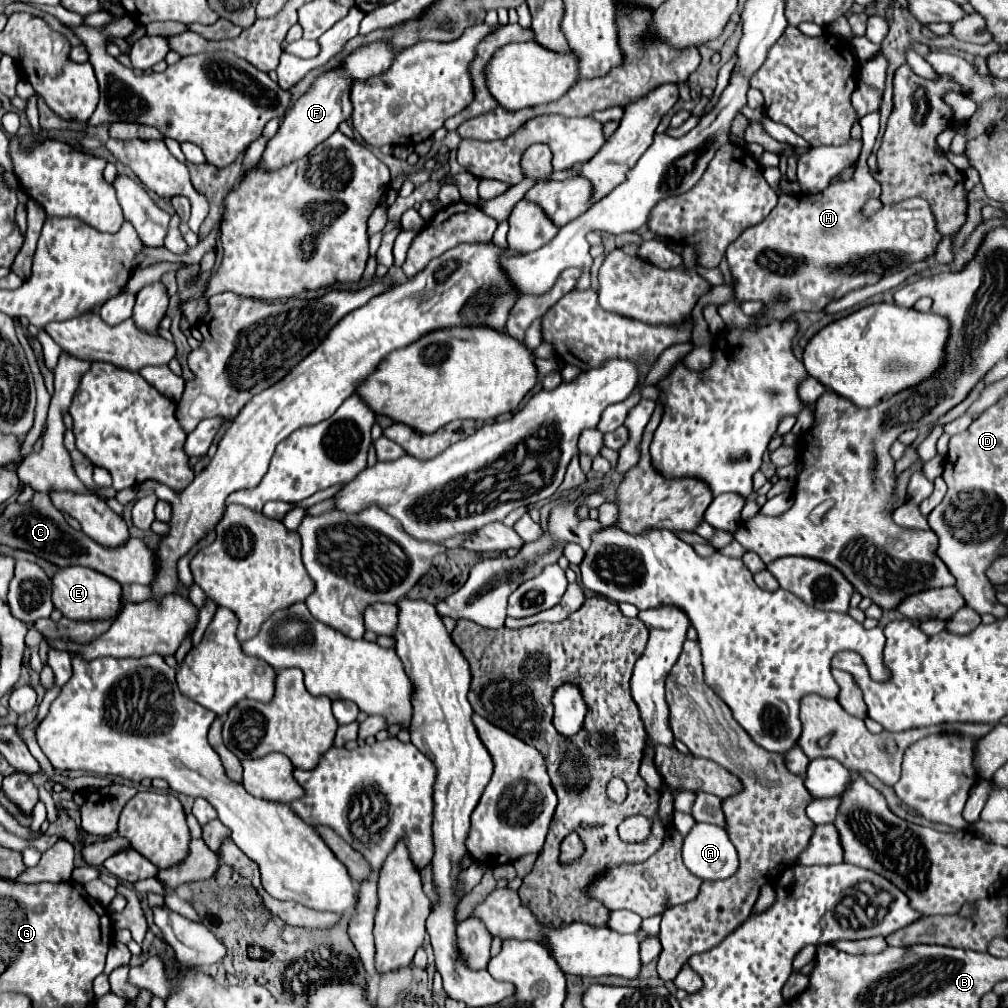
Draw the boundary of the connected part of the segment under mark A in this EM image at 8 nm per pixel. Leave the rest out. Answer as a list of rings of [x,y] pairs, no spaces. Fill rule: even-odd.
[[[694,823],[682,845],[684,865],[700,879],[728,879],[738,869],[738,855],[718,825]]]

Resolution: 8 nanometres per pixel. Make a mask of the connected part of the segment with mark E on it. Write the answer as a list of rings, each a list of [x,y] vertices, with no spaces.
[[[66,567],[58,569],[52,577],[52,603],[64,617],[74,621],[110,619],[118,613],[122,599],[122,585],[88,567]]]

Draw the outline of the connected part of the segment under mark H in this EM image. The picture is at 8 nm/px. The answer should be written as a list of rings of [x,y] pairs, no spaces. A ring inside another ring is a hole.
[[[868,113],[860,119],[862,125],[862,153],[858,157],[858,169],[856,175],[850,181],[840,183],[838,187],[830,185],[818,195],[780,195],[778,205],[774,211],[756,227],[750,227],[744,231],[728,249],[726,249],[726,261],[732,275],[732,287],[734,287],[734,299],[728,303],[722,303],[718,307],[720,317],[724,319],[726,329],[750,329],[750,327],[762,327],[770,321],[784,321],[798,311],[822,311],[830,301],[840,299],[852,289],[860,289],[866,285],[878,283],[882,277],[900,273],[908,269],[910,265],[918,261],[926,261],[934,257],[936,245],[942,241],[944,235],[936,229],[936,217],[930,209],[930,203],[926,203],[920,197],[904,199],[892,205],[882,205],[880,211],[866,217],[862,215],[862,207],[870,197],[880,197],[880,183],[870,175],[870,169],[866,165],[866,157],[874,147],[876,135],[878,135],[878,119],[880,113]],[[782,257],[792,257],[802,267],[788,267],[782,265]],[[744,301],[760,301],[766,305],[766,313],[760,319],[752,319],[742,313],[740,305]]]

